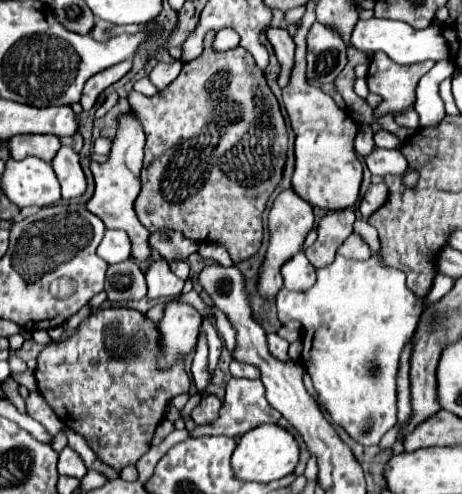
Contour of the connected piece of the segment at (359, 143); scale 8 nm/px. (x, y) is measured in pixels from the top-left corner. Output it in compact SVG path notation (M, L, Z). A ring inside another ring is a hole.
M368 125L360 127L360 133L356 137L356 153L360 157L366 157L366 155L372 153L372 149L374 149L374 139L372 137L374 137L374 131Z

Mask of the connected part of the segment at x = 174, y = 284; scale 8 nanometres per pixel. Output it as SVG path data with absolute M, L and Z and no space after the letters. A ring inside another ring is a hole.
M152 259L146 271L150 299L174 299L182 293L184 281L178 279L164 259Z

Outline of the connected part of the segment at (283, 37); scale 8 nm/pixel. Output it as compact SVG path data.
M268 27L266 29L266 37L274 47L274 55L282 65L282 73L280 73L280 87L288 85L290 81L290 73L294 67L294 41L290 37L290 33L286 29L278 29L278 27Z

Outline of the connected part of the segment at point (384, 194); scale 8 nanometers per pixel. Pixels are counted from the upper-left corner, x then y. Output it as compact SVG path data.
M378 183L378 185L370 185L368 193L364 195L362 203L360 203L360 213L364 219L368 219L376 209L380 209L384 203L388 201L388 187L384 183Z

